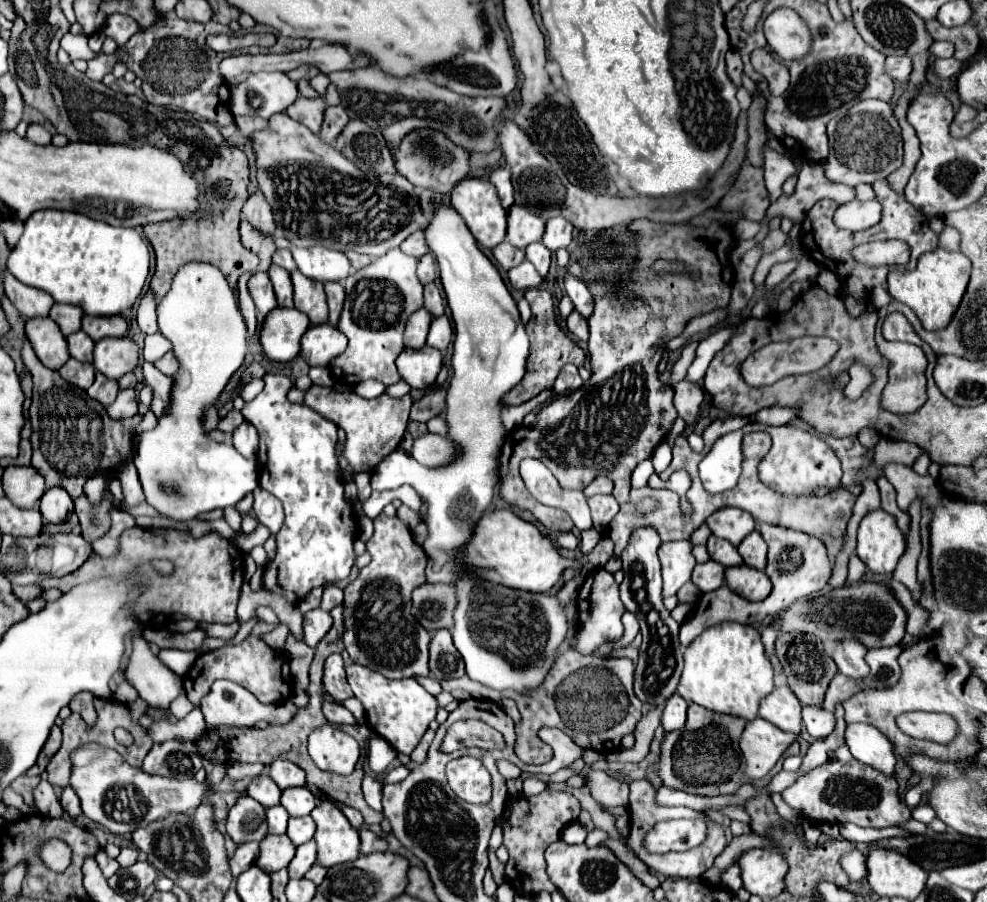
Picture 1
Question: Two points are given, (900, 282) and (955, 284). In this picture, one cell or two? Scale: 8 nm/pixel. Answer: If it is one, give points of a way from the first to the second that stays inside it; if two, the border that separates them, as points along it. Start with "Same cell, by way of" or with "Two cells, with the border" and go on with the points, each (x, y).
Same cell, by way of (950, 289)

